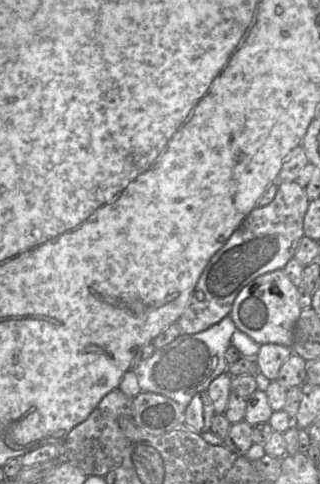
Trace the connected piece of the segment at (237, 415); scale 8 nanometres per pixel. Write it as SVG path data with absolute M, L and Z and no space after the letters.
M239 375L231 377L230 393L224 416L235 424L244 420L247 401L257 389L254 375Z

